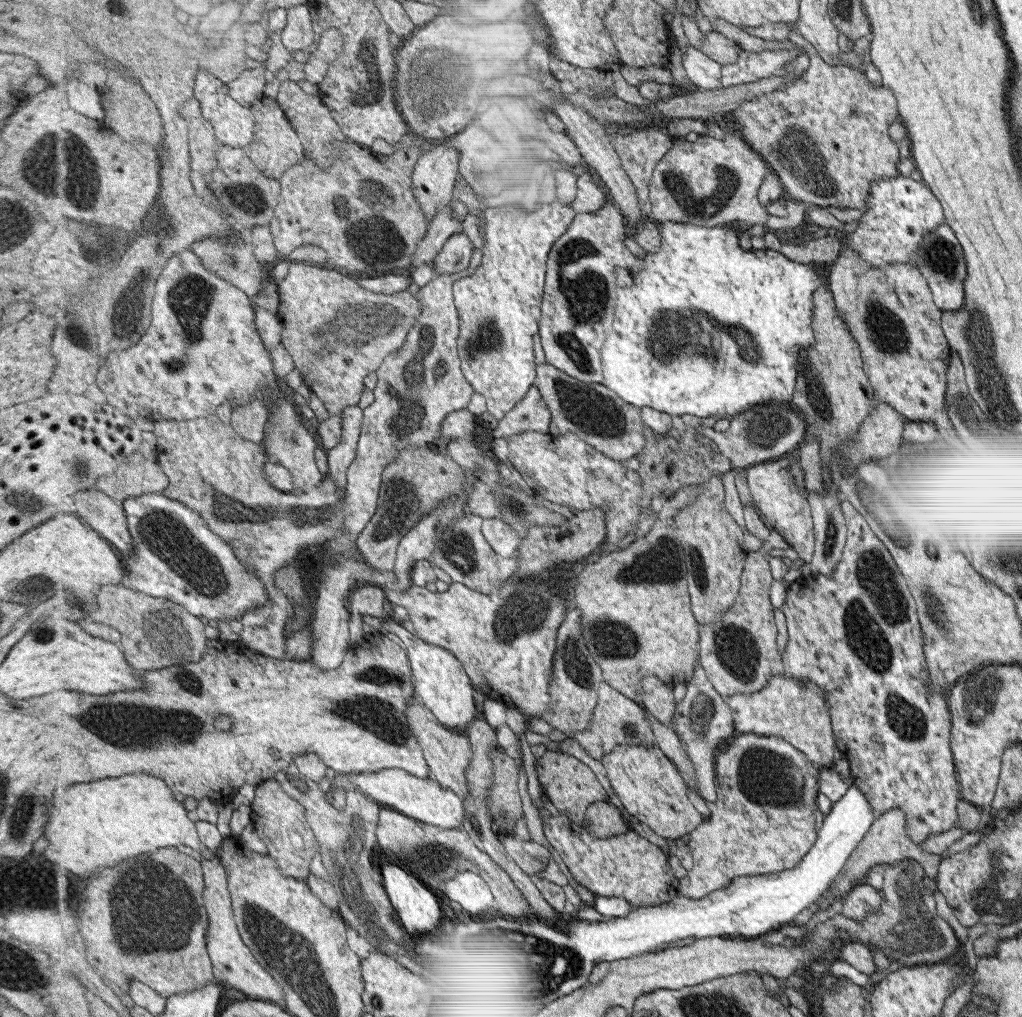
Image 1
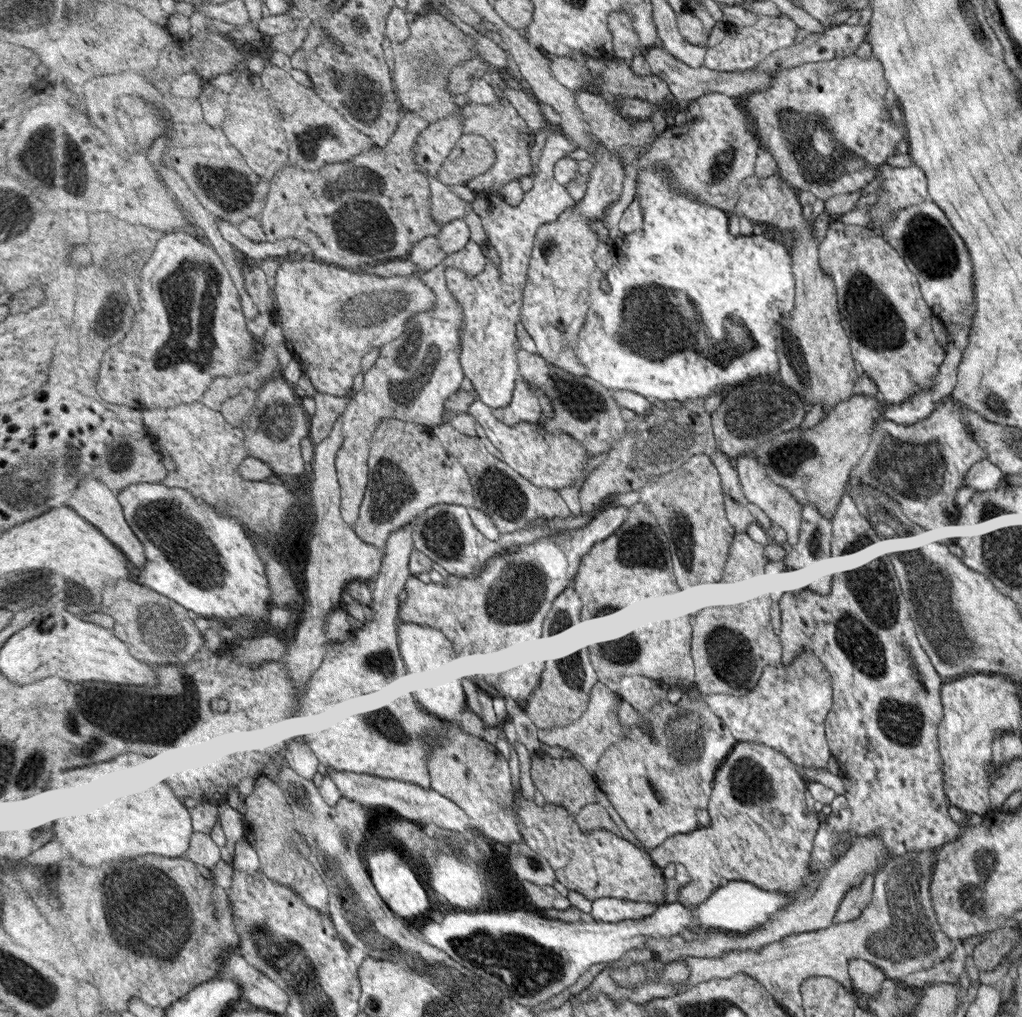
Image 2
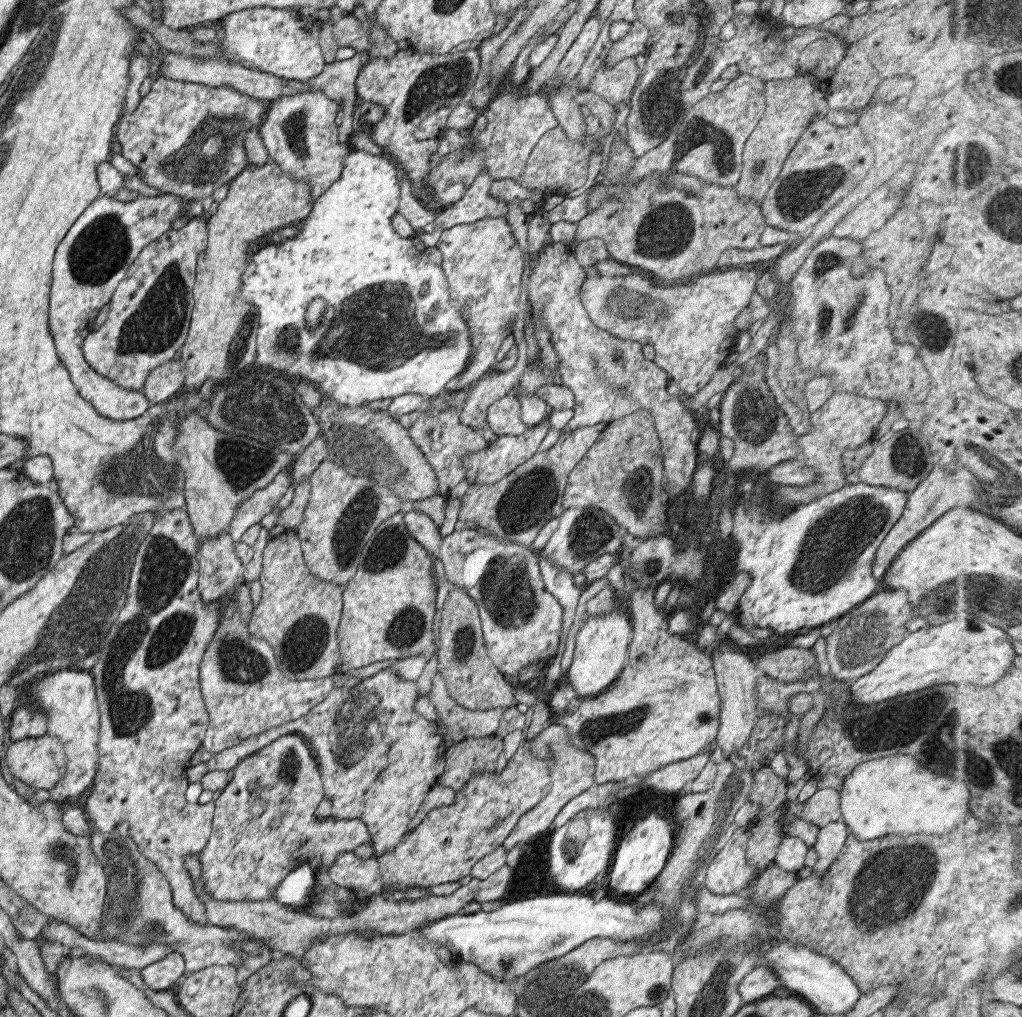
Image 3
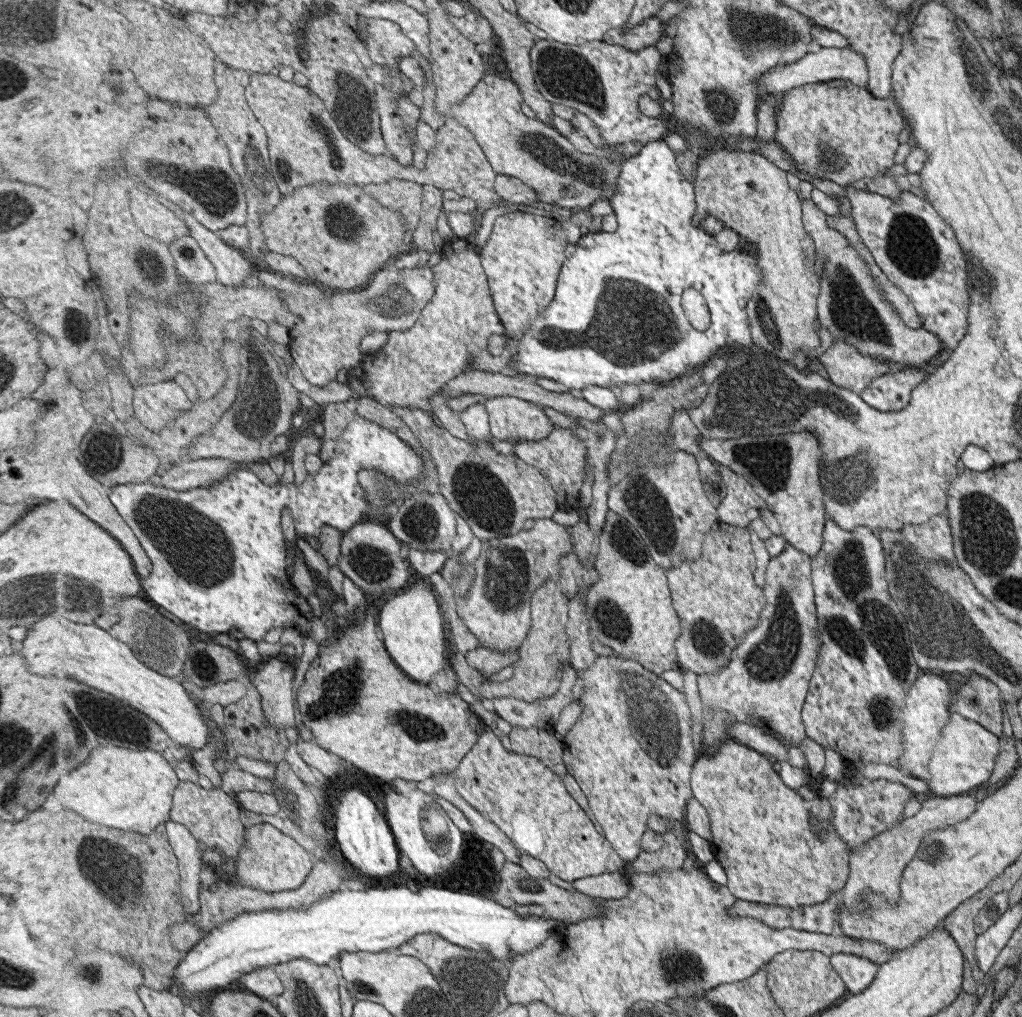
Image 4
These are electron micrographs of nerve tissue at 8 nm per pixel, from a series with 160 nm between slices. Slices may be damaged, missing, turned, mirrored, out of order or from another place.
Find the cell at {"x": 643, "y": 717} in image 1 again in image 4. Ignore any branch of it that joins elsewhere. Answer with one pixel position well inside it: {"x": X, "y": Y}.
{"x": 544, "y": 714}

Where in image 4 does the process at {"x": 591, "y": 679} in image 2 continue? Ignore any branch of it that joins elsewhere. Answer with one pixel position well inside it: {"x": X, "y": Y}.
{"x": 546, "y": 655}

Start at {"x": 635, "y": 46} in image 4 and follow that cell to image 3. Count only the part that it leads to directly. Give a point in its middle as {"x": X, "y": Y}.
{"x": 349, "y": 32}

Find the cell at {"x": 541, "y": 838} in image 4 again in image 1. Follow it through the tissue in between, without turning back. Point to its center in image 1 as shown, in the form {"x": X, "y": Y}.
{"x": 628, "y": 866}

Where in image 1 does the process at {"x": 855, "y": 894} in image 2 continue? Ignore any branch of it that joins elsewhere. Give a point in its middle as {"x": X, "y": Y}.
{"x": 862, "y": 900}

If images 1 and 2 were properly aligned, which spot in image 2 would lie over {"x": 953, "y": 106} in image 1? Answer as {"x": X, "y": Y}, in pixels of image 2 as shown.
{"x": 950, "y": 95}

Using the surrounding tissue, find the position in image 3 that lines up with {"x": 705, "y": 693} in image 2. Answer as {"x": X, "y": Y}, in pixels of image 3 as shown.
{"x": 319, "y": 683}

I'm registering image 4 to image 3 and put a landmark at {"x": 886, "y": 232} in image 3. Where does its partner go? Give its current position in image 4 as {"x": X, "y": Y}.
{"x": 135, "y": 232}

